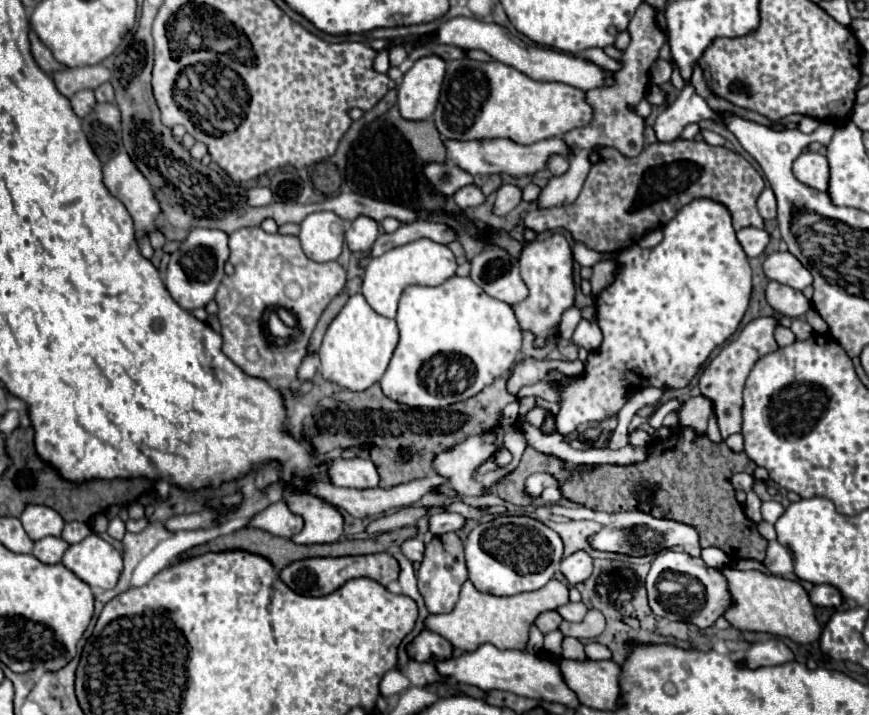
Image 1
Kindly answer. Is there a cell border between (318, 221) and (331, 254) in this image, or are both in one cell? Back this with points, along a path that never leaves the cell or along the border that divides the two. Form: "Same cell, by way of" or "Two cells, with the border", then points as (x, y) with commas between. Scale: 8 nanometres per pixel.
Same cell, by way of (333, 251)

